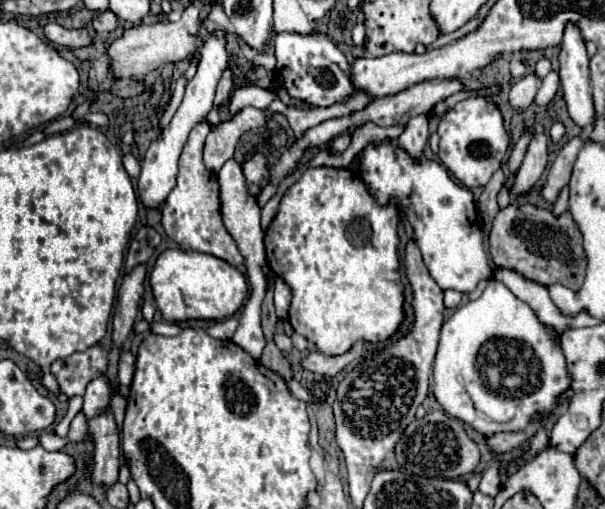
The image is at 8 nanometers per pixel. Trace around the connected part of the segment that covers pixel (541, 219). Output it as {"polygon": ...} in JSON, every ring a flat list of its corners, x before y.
{"polygon":[[514,205,500,209,490,229,490,255,496,267,512,269,522,277,540,285,566,285,578,291,584,281,586,253,582,253,582,235,572,219,570,211,554,215,550,209,538,209,534,205]]}

